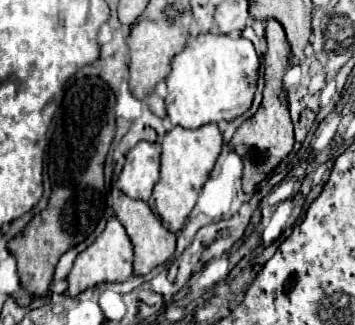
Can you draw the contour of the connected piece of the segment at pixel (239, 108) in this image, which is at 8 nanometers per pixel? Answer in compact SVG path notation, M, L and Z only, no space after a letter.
M200 34L172 60L172 70L166 78L166 112L170 122L182 128L200 128L242 116L256 92L258 66L260 62L250 40L226 34Z

